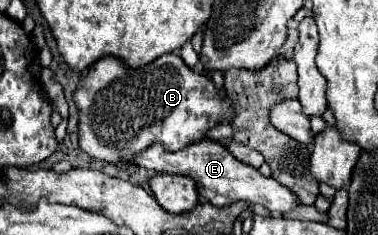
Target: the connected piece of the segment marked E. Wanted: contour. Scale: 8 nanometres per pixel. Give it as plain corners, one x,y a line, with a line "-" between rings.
202,139
196,145
188,145
176,153
166,153
164,147
158,143
148,147
134,163
158,173
176,173
192,177
196,181
200,197
204,197
216,207
226,207
236,201
248,201
266,207
270,215
282,215
300,205
294,193
290,193
290,189
284,189
284,185
280,185
274,177
264,177
256,167
238,161
222,143
212,139

